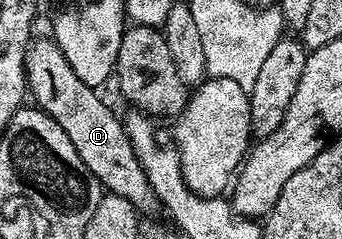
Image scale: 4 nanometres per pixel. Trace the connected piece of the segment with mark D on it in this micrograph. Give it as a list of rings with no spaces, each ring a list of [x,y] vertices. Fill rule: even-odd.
[[[45,38],[33,39],[29,43],[28,50],[24,54],[24,74],[26,88],[34,99],[35,107],[42,111],[74,142],[74,150],[78,150],[78,158],[86,162],[86,166],[98,178],[101,188],[111,195],[126,198],[135,207],[137,212],[147,214],[158,208],[158,201],[152,186],[146,178],[146,170],[134,154],[134,146],[124,129],[124,121],[118,115],[115,116],[104,105],[101,93],[97,89],[86,86],[74,70],[70,70],[70,62],[66,62],[66,54],[57,46],[55,40]]]

